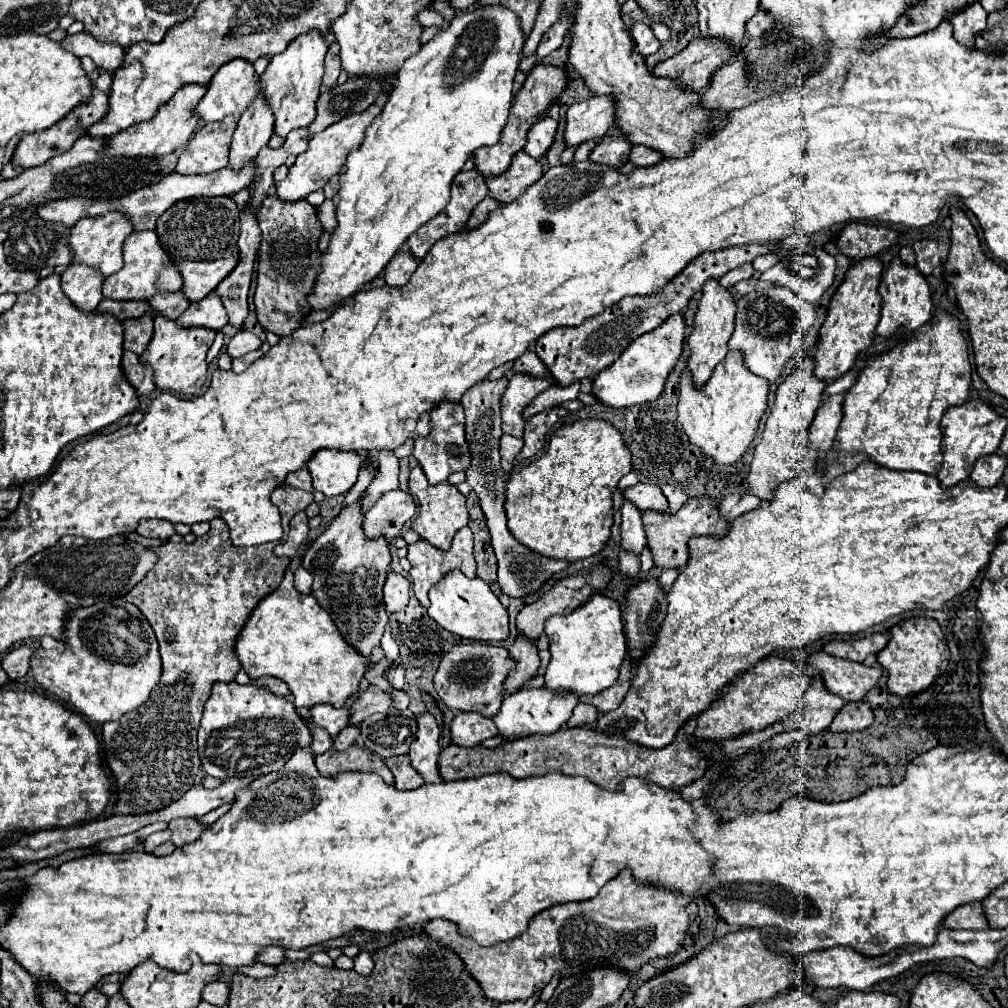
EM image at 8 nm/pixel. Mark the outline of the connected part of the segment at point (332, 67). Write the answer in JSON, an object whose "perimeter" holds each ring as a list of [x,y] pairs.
{"perimeter":[[[333,41],[331,47],[329,47],[329,51],[327,51],[327,57],[325,57],[325,75],[323,75],[323,85],[333,87],[333,85],[337,83],[339,71],[341,71],[341,61],[339,61],[339,43]]]}

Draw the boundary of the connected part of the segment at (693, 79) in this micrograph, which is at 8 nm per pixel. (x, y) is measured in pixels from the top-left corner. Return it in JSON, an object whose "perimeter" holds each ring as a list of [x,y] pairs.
{"perimeter":[[[697,37],[681,53],[661,61],[653,69],[653,75],[681,79],[691,91],[703,91],[711,83],[713,73],[731,55],[735,55],[735,51],[725,39]]]}

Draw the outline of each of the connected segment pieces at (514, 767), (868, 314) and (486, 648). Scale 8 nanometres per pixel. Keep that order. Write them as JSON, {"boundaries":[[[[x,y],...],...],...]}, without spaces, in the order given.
{"boundaries":[[[[575,727],[575,729],[559,729],[553,735],[529,735],[521,737],[519,741],[505,741],[495,749],[485,747],[457,747],[449,745],[441,751],[439,757],[439,775],[443,781],[459,781],[459,779],[475,779],[485,773],[509,773],[511,777],[529,777],[545,775],[549,771],[563,773],[563,775],[583,775],[591,783],[599,785],[607,791],[617,791],[623,779],[627,777],[643,777],[659,787],[677,789],[689,785],[691,779],[699,779],[705,773],[707,761],[701,753],[689,747],[687,737],[683,731],[663,749],[647,749],[639,743],[631,743],[629,739],[621,739],[619,735],[607,735],[591,727]]],[[[865,257],[857,261],[847,273],[841,287],[831,299],[827,319],[819,331],[819,345],[815,353],[815,373],[819,379],[835,381],[845,375],[875,341],[875,327],[879,323],[881,311],[881,297],[879,297],[879,283],[883,273],[883,261],[877,257]]],[[[461,643],[441,659],[433,677],[435,691],[453,711],[477,711],[485,717],[495,717],[503,701],[503,681],[509,667],[513,663],[509,663],[507,649],[489,643]]]]}

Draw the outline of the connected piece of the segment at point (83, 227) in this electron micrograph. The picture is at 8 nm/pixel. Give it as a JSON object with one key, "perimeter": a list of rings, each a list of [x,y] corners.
{"perimeter":[[[119,211],[107,213],[103,217],[83,217],[77,221],[77,225],[71,231],[69,243],[75,251],[75,261],[81,261],[89,267],[95,267],[103,273],[103,277],[109,277],[117,273],[117,269],[123,267],[123,241],[135,231],[133,223]]]}

